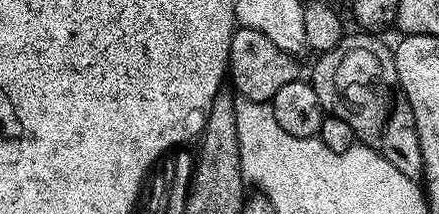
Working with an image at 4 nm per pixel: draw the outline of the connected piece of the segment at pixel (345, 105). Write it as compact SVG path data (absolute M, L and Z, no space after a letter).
M359 33L363 35L351 35L348 34L340 43L333 49L322 52L318 56L319 59L315 63L315 68L311 71L309 76L309 82L311 87L317 93L317 101L321 101L324 112L327 115L336 115L341 117L341 121L345 121L349 125L349 129L353 129L356 140L362 146L373 149L377 153L381 153L381 157L385 157L385 161L389 161L389 165L397 165L397 169L401 169L401 173L405 173L405 177L409 177L413 180L418 180L423 173L423 158L421 157L421 141L417 141L417 125L413 121L413 109L409 105L409 101L403 95L403 91L399 88L399 78L397 77L397 69L395 68L395 57L390 46L386 47L379 39L374 39L374 34L371 33Z

